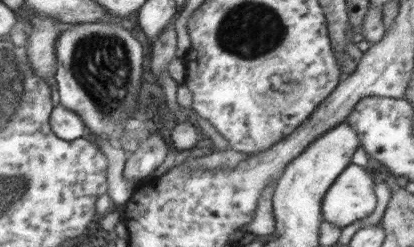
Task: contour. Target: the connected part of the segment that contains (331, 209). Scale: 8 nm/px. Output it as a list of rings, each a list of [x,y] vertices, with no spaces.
[[[349,164],[329,187],[322,201],[322,219],[343,229],[369,217],[377,207],[369,167]]]

